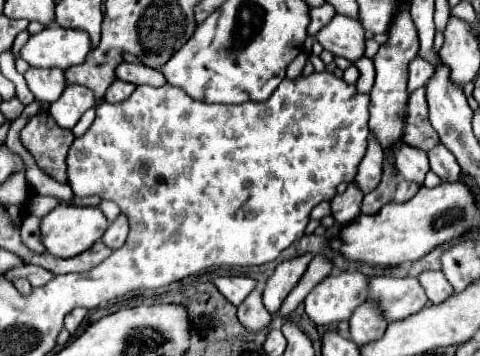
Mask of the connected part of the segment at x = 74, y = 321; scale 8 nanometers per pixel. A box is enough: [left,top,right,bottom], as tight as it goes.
[64,309,86,335]

